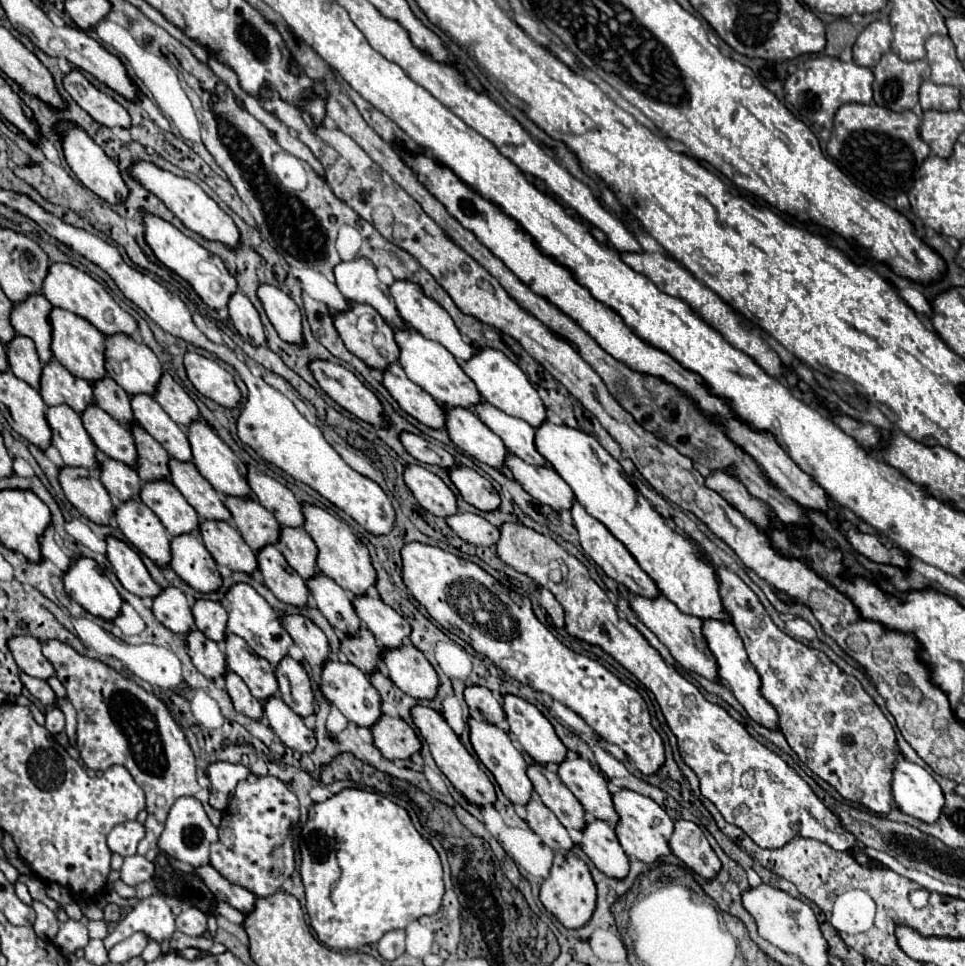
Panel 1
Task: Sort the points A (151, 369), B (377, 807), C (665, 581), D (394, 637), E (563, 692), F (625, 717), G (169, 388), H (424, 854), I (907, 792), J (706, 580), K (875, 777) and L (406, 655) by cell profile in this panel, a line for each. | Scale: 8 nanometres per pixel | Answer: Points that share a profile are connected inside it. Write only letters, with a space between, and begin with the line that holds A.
A
B H
C J
D
E F
G
I
K
L

